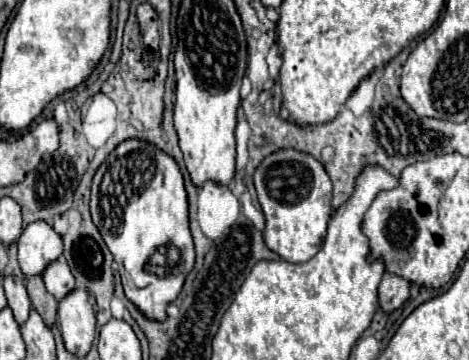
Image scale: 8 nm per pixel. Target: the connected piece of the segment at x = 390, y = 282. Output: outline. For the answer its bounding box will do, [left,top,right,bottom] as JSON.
[379,274,411,314]

